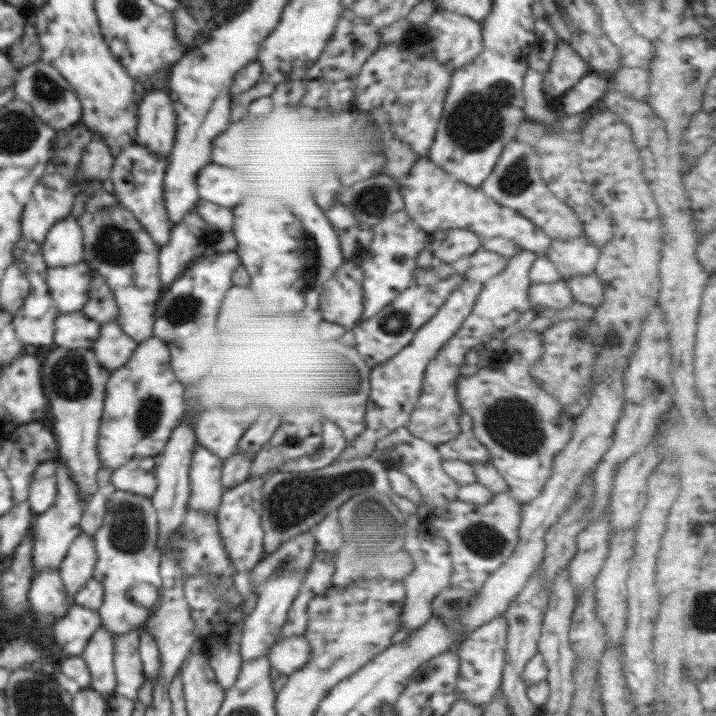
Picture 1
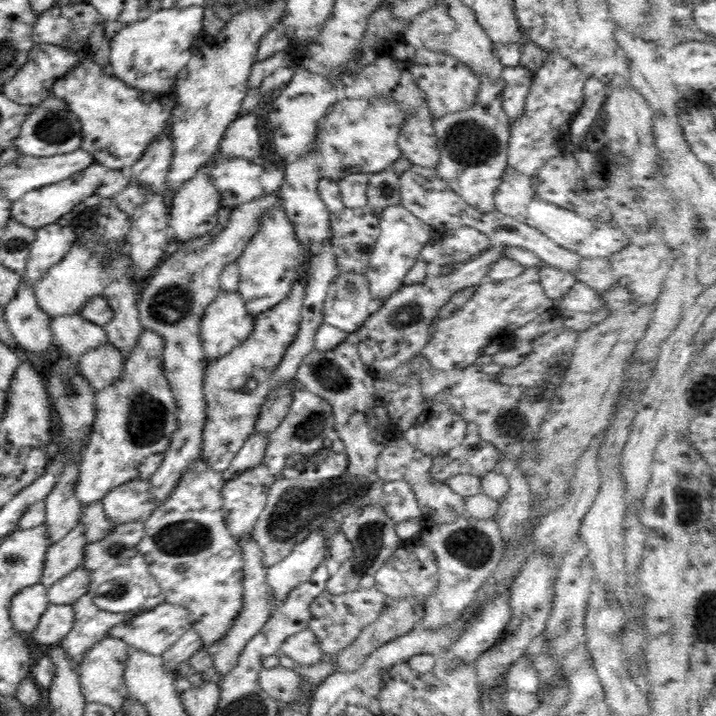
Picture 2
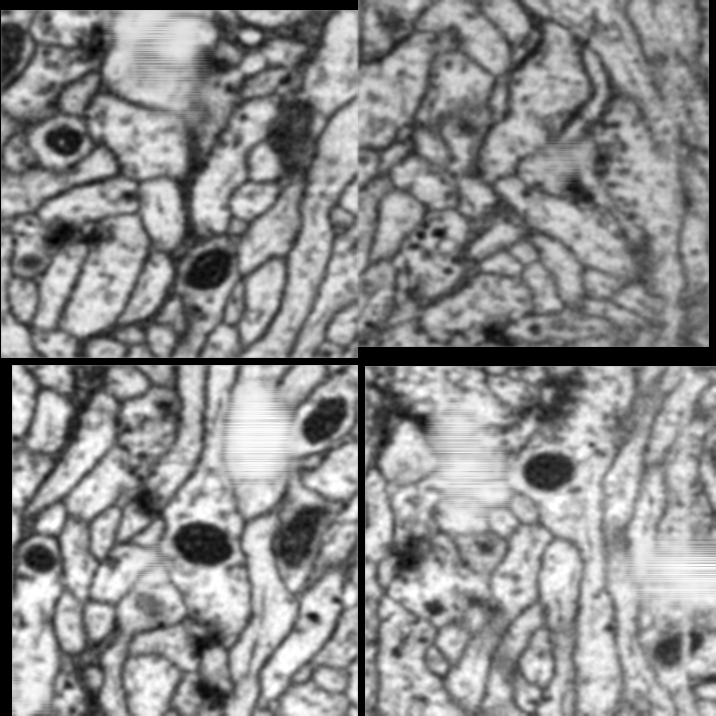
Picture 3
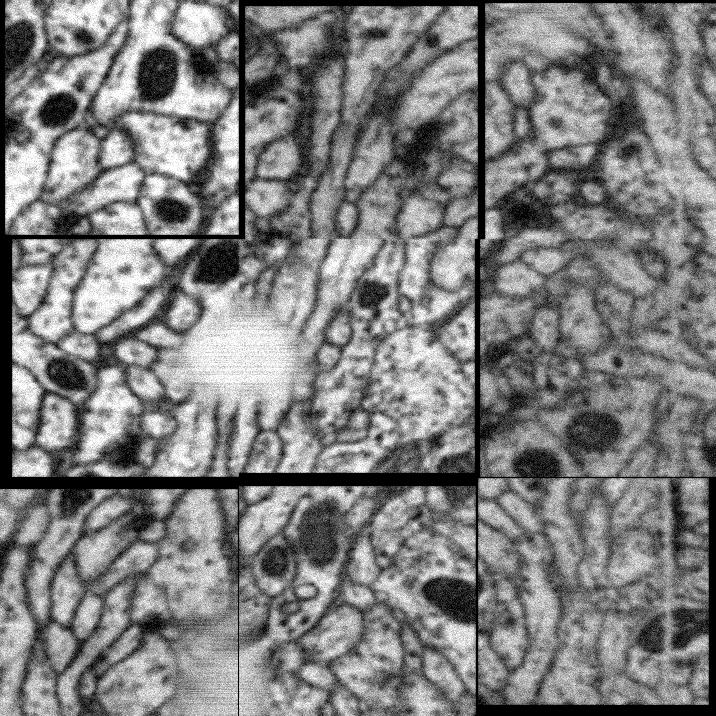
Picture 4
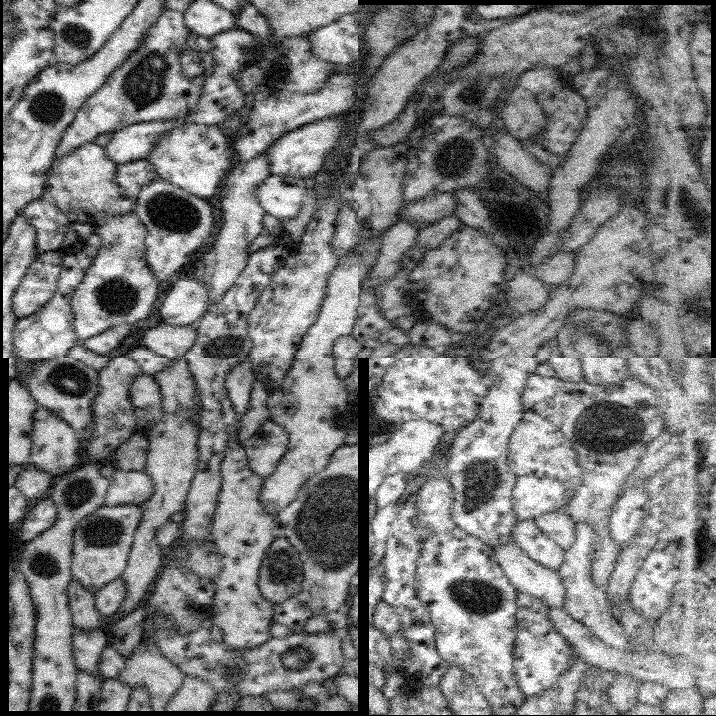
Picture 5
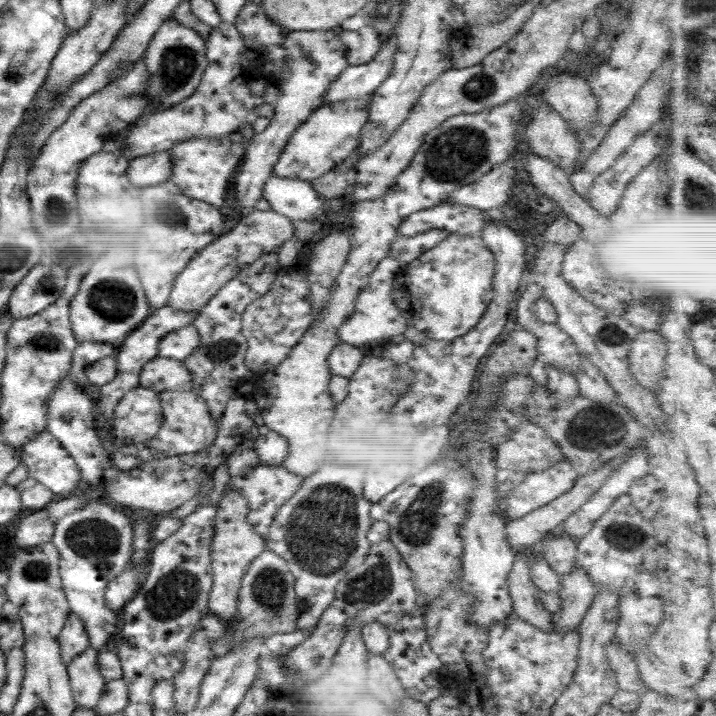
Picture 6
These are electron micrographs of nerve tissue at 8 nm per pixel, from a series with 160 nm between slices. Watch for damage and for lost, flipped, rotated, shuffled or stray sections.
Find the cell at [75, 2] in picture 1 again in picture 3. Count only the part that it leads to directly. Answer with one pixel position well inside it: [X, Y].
[148, 144]

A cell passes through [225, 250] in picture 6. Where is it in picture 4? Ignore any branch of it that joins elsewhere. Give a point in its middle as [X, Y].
[181, 313]

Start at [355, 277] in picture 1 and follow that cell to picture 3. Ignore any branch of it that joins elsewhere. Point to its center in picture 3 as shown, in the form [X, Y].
[342, 328]

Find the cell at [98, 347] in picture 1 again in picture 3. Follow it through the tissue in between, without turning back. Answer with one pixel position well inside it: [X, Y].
[122, 381]

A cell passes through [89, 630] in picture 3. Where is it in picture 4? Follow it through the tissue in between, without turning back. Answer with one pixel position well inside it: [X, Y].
[86, 618]

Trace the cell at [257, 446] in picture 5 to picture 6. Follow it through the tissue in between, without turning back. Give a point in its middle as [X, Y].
[271, 449]

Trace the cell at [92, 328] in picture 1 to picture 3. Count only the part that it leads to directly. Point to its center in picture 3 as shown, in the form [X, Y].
[101, 350]

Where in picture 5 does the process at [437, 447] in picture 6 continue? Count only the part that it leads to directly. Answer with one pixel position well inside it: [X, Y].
[328, 523]

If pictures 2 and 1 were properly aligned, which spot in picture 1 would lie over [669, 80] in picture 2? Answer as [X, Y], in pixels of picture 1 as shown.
[674, 78]

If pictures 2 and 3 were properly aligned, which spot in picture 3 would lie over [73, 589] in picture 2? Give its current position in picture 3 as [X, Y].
[104, 593]

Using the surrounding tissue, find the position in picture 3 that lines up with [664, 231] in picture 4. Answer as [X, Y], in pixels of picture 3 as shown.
[656, 225]

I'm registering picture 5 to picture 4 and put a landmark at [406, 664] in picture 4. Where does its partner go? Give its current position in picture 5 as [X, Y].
[429, 664]

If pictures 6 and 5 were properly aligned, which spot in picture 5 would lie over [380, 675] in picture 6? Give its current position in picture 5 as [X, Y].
[391, 674]

